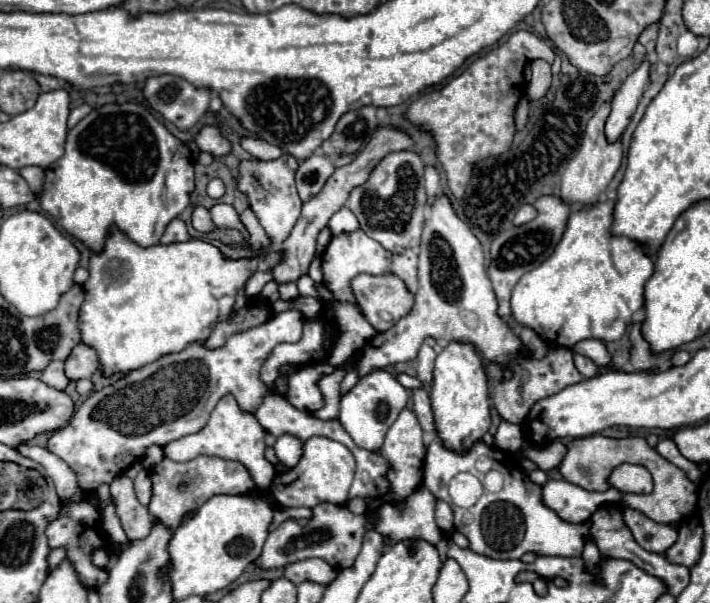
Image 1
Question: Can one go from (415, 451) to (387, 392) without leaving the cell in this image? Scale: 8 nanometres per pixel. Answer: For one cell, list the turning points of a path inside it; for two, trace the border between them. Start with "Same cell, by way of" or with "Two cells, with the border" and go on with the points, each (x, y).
Two cells, with the border (379, 452), (390, 426), (398, 419), (400, 412), (409, 406)

